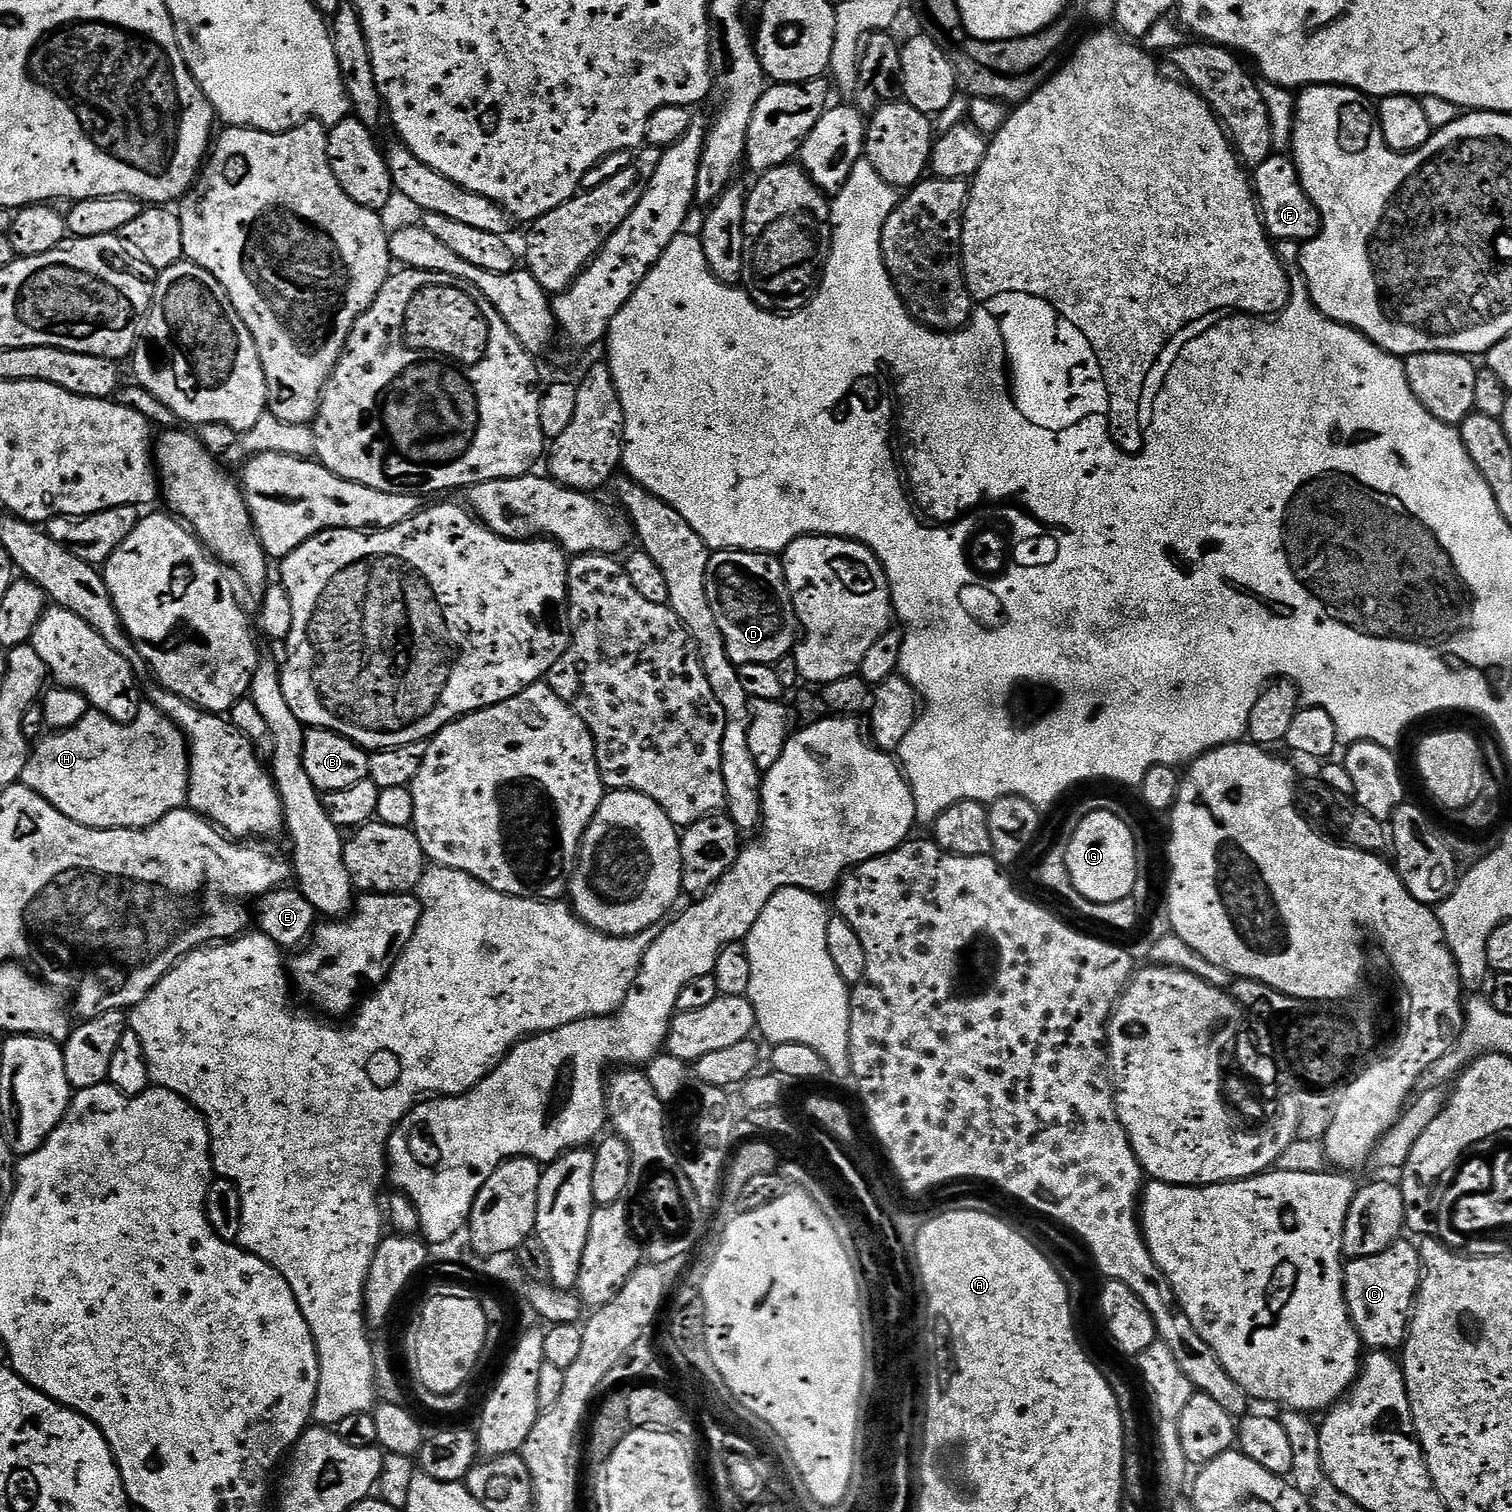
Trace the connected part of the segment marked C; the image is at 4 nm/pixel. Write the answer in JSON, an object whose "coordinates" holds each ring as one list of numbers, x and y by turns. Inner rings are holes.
{"coordinates":[[1397,1240,1387,1252,1348,1260,1344,1265,1344,1301,1365,1349,1391,1353,1403,1349,1408,1338,1416,1293,1420,1291,1422,1261,1419,1247,1407,1244,1406,1240]]}

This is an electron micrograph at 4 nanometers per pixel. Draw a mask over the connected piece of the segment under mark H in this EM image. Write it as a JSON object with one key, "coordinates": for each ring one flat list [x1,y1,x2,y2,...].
{"coordinates":[[144,702,134,722,129,724,114,722,106,714,89,710,75,728,61,728,45,735,31,749,22,783,34,790,53,812,66,814,66,818,82,826,143,830,166,818,166,814,187,805,189,775,190,745,187,736,155,703]]}

